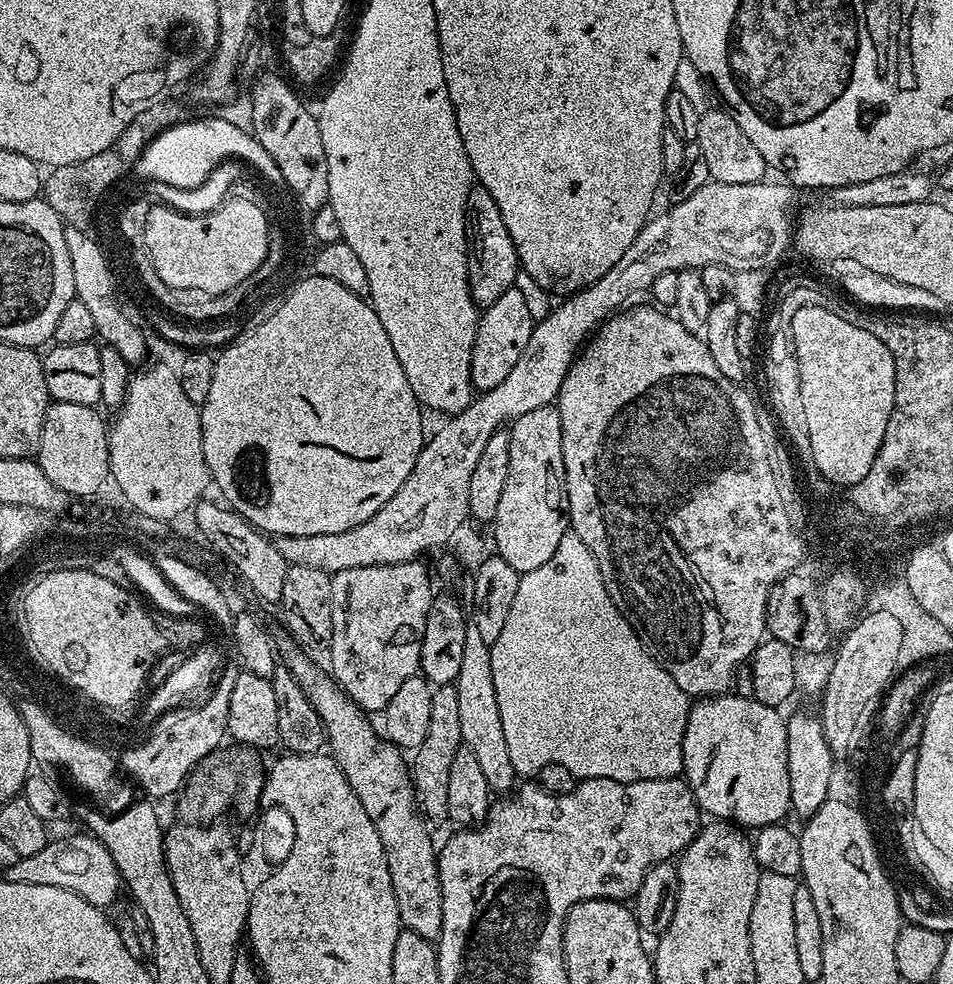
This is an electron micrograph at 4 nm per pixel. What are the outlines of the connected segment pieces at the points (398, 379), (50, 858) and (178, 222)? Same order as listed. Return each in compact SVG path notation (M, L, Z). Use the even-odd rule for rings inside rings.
M308 274L253 332L246 333L241 340L233 339L219 355L215 357L210 395L204 404L199 405L202 450L211 483L220 487L227 507L233 508L243 520L249 520L260 532L275 538L302 534L342 534L342 530L354 530L354 526L362 526L366 518L374 518L374 514L378 514L378 510L382 510L382 506L386 506L386 502L398 494L398 486L410 478L414 462L418 462L418 454L424 448L425 413L414 398L414 390L410 390L410 382L406 382L406 370L402 370L402 362L398 362L398 354L394 354L394 346L390 346L386 330L382 330L378 314L361 293L346 290L346 286L341 286L339 282L330 282L330 278Z
M91 834L49 839L48 845L38 850L38 854L17 858L14 866L8 868L6 878L10 882L26 882L26 886L58 886L62 890L70 890L101 910L107 909L107 904L114 903L116 895L122 892L114 858L106 846Z
M155 206L149 207L148 217L142 225L142 235L145 238L145 250L148 251L149 262L153 264L158 278L170 287L181 287L205 291L209 296L216 296L220 292L228 291L237 286L238 282L249 277L258 270L266 258L268 250L267 226L262 219L262 210L255 212L253 208L244 207L233 210L217 217L205 219L187 219L183 214L173 211L163 211Z

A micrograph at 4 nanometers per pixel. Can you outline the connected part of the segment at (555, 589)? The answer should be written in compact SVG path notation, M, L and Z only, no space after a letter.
M569 530L558 542L554 554L547 559L538 570L530 570L521 575L518 582L518 594L514 594L514 602L510 605L510 615L506 618L506 626L502 626L502 634L490 646L490 667L494 670L494 694L498 694L498 715L502 717L502 731L506 737L506 747L510 754L510 762L514 766L517 777L539 777L542 766L550 762L558 762L558 766L566 766L577 781L590 778L610 778L614 782L629 784L639 780L675 780L683 773L682 738L686 734L686 722L690 698L680 689L678 682L670 678L656 657L644 647L638 634L626 622L626 618L614 606L606 586L602 582L602 570L598 570L598 562L594 562L594 554L590 554L586 542L578 538L578 534Z

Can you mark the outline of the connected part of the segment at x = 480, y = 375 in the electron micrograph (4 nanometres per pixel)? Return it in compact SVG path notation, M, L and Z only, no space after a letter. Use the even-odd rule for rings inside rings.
M516 287L506 290L498 302L479 313L474 338L474 350L470 354L470 378L477 393L489 392L494 386L502 386L506 374L514 370L526 342L530 342L534 321L526 298Z

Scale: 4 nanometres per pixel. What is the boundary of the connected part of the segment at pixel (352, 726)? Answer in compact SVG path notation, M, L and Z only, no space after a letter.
M276 636L274 645L283 667L294 676L310 700L310 706L314 706L320 715L327 751L350 782L350 790L358 794L358 802L362 802L366 814L370 814L370 822L374 822L378 838L382 838L394 898L398 898L401 925L427 940L439 940L442 930L442 890L436 865L438 848L435 843L432 845L432 836L424 829L426 821L418 811L410 768L405 757L404 760L400 757L403 756L401 749L381 735L377 725L375 728L368 721L371 720L369 713L349 700L331 675L325 669L323 672L291 636Z

